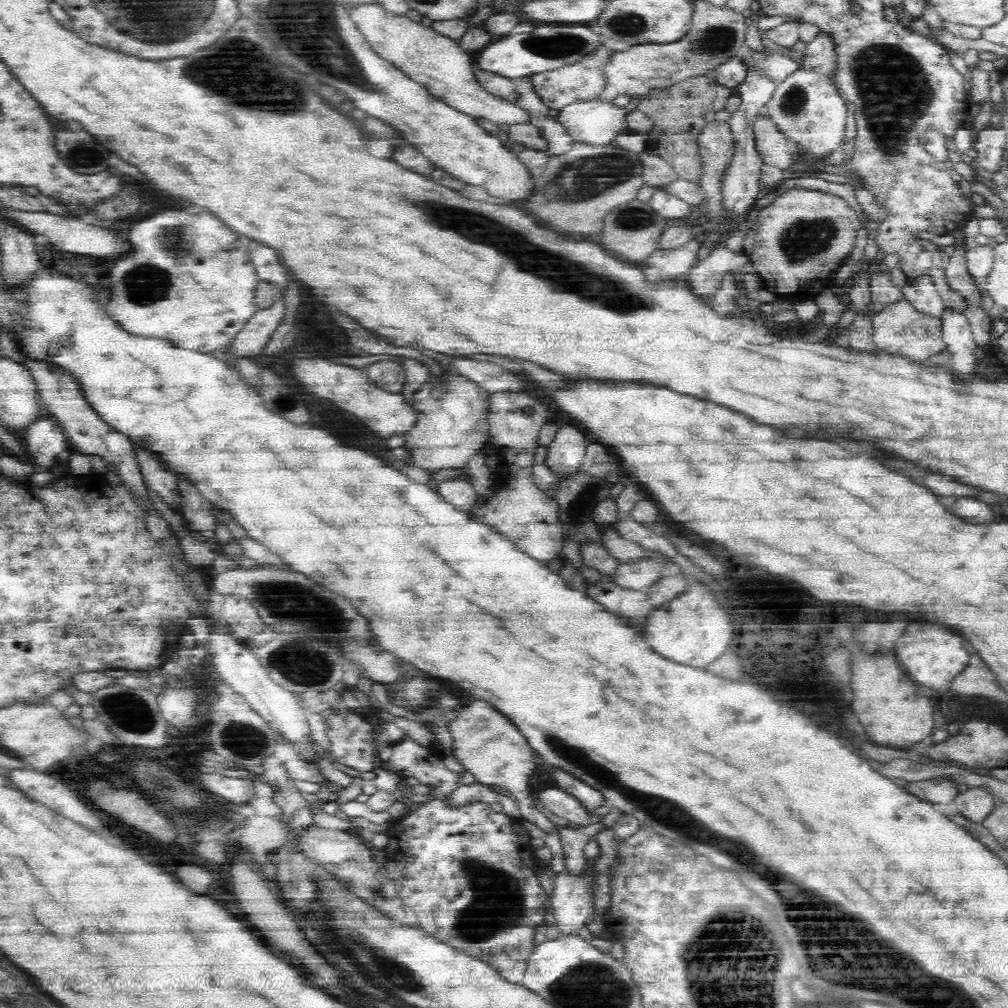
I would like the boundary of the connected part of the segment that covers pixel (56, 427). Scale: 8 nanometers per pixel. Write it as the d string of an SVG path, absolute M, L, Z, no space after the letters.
M39 417L28 424L25 440L31 463L40 470L56 467L60 455L71 450L63 427L53 417Z

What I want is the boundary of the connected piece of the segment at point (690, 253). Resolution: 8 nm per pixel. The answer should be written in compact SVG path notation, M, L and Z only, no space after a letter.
M691 240L683 245L672 248L658 248L645 262L650 266L653 274L659 278L684 277L687 270L694 264L700 240Z

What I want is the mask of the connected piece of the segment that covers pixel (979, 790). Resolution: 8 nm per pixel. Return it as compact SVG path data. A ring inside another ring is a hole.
M970 785L964 792L958 793L954 797L953 803L962 813L962 817L966 817L978 824L994 810L997 798L994 793L988 790L984 785Z

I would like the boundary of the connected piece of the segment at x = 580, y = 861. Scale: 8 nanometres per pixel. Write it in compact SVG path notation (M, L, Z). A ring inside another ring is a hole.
M601 823L590 824L583 828L570 828L570 826L556 825L558 839L562 845L566 861L566 872L580 874L584 870L584 848L592 841L595 835L605 830L605 825Z

